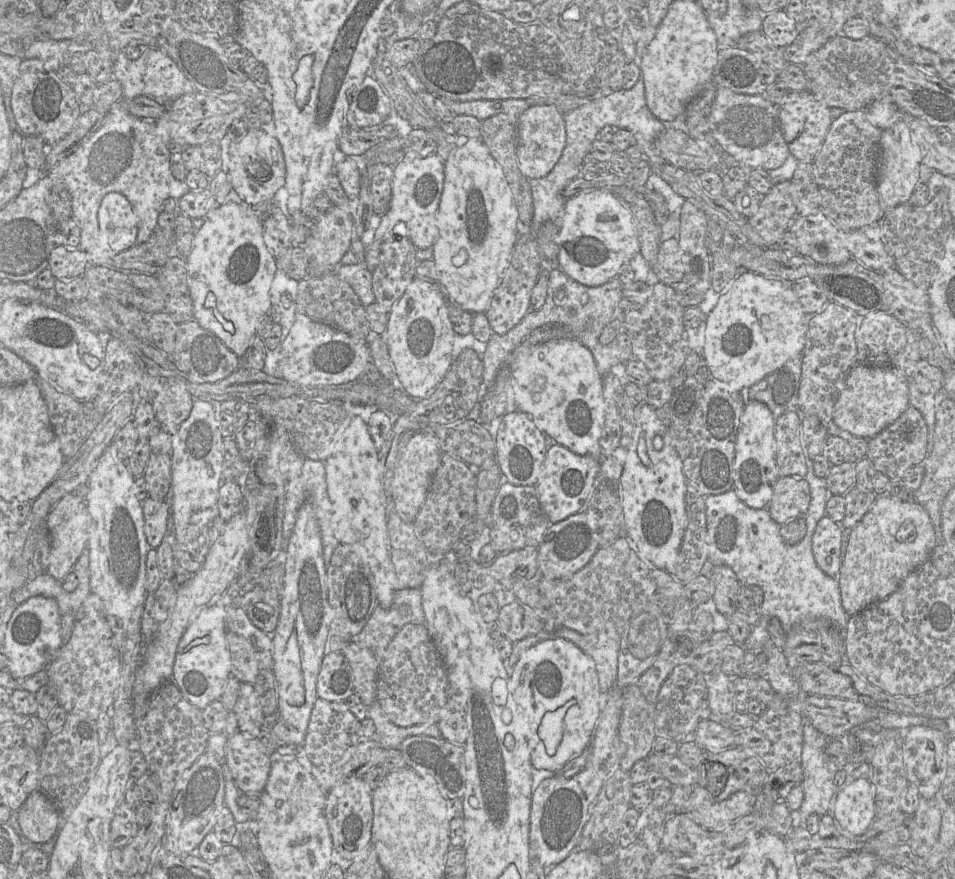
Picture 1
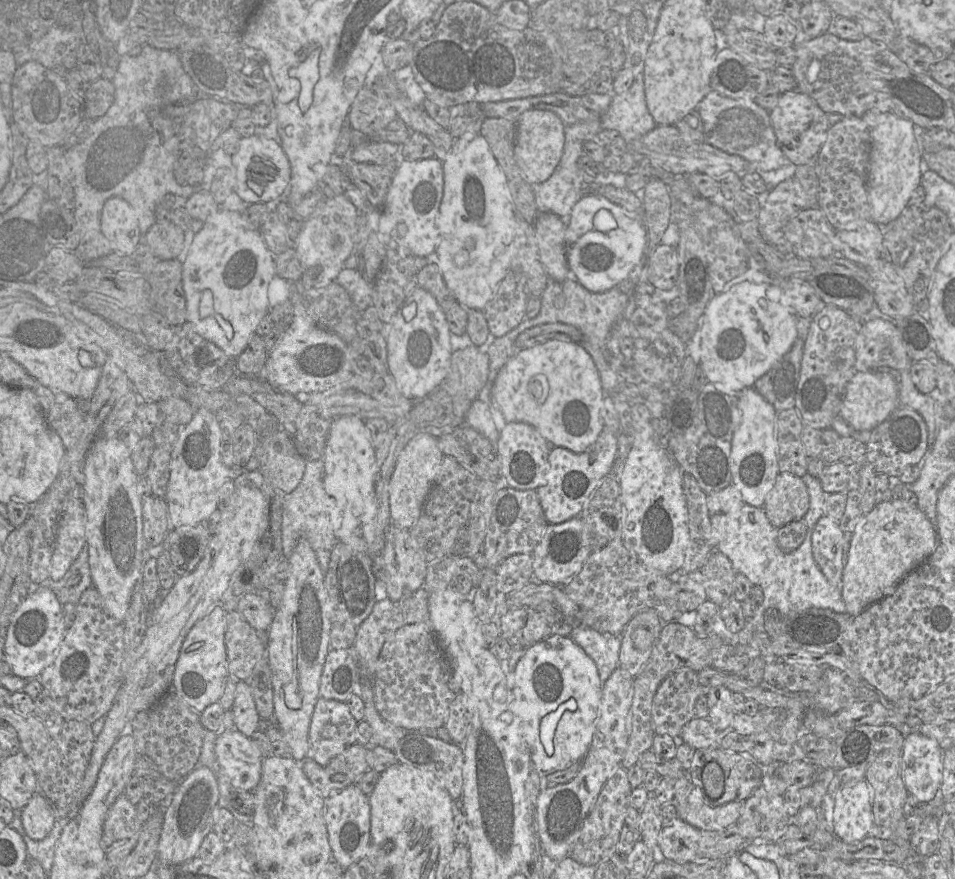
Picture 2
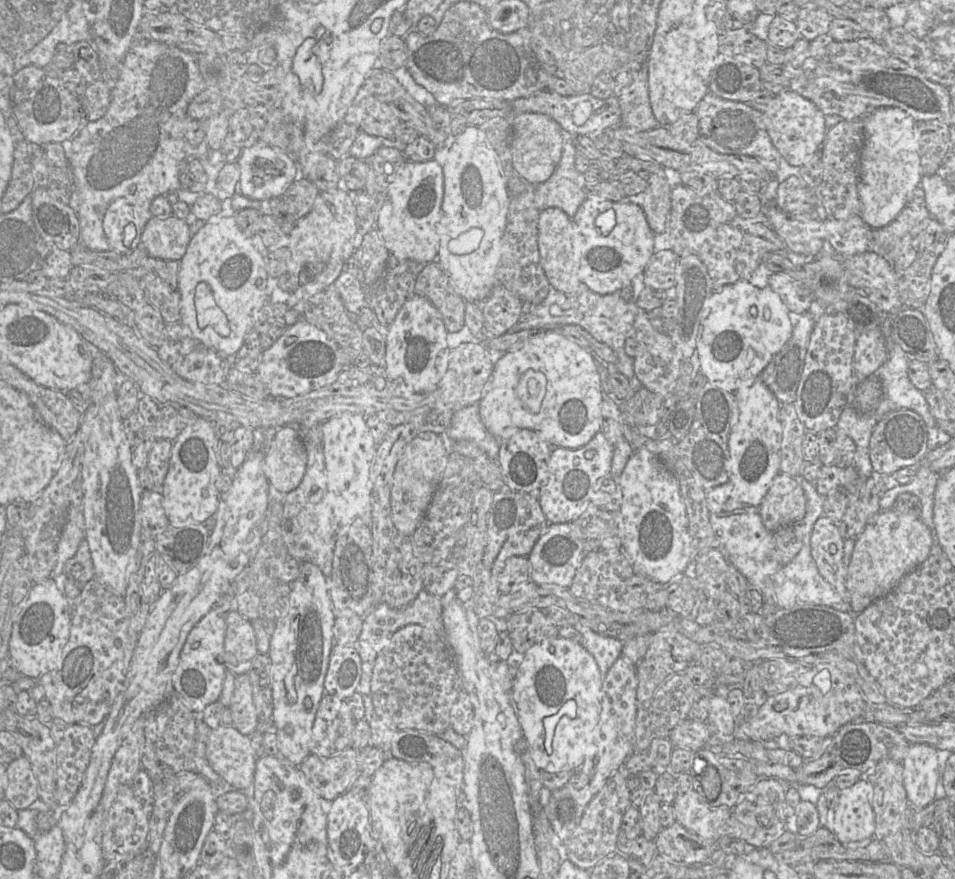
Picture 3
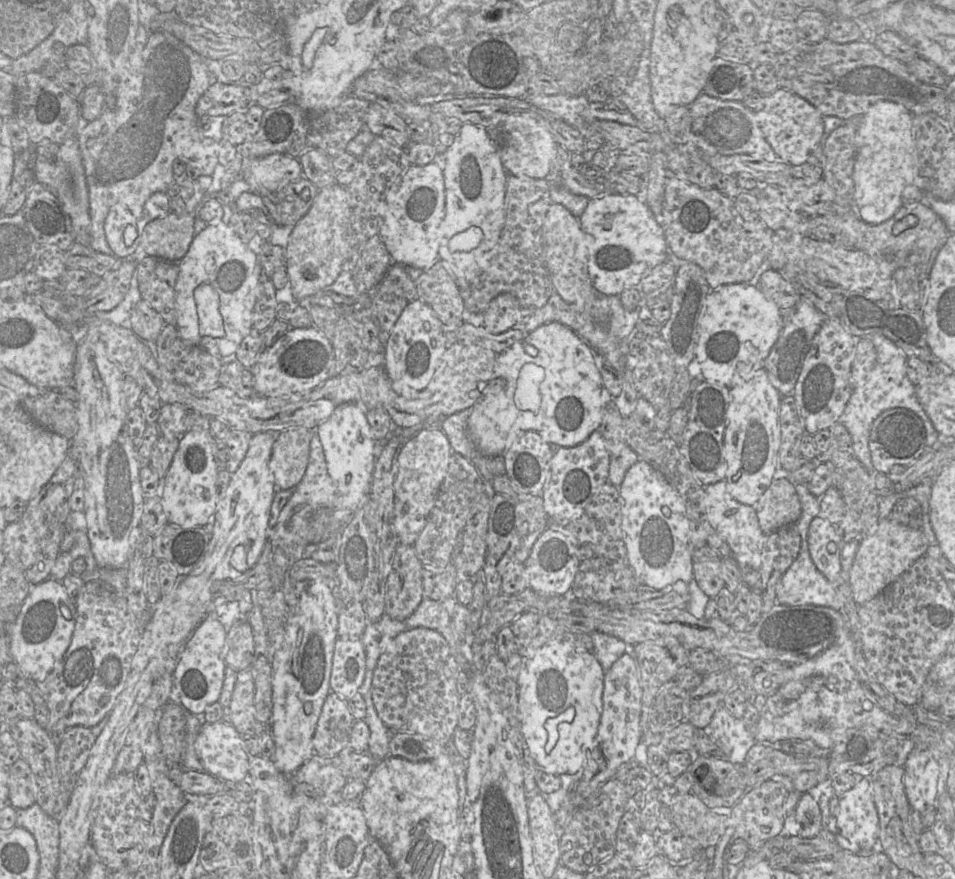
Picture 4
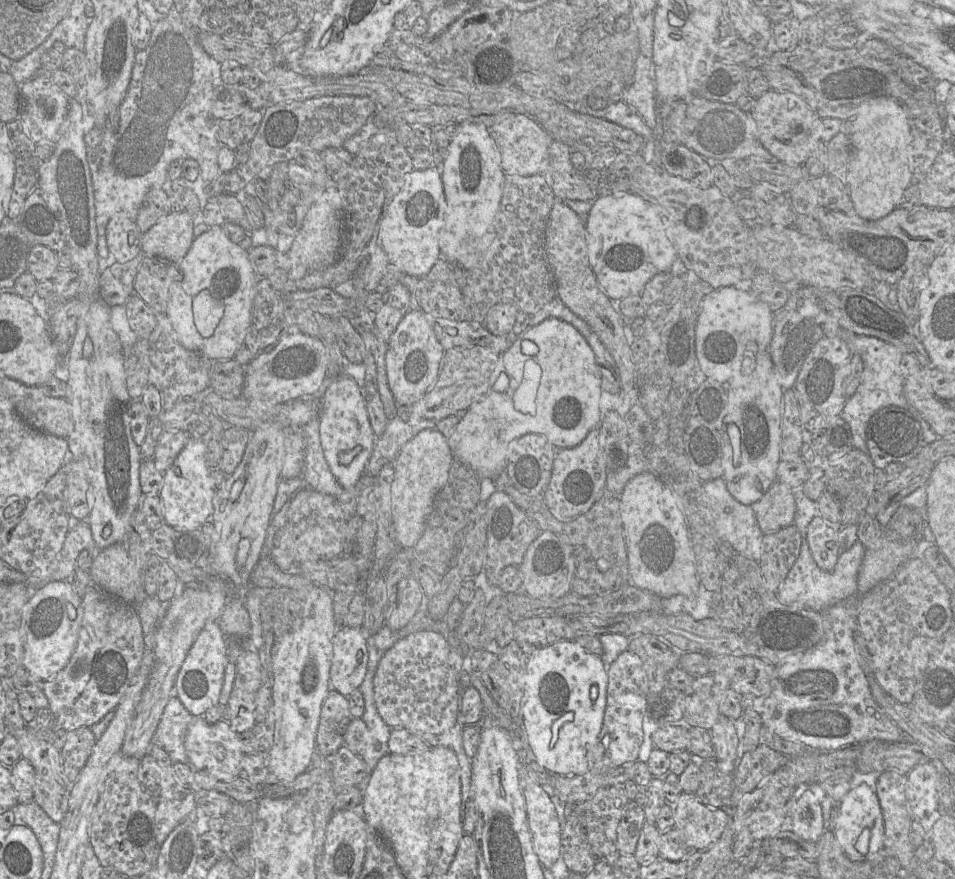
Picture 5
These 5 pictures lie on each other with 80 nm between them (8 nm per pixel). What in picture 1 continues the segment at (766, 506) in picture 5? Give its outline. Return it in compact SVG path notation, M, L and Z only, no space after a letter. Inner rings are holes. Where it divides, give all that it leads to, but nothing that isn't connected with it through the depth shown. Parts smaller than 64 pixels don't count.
M778 476L767 506L771 518L780 526L789 520L804 517L810 504L810 488L802 477Z

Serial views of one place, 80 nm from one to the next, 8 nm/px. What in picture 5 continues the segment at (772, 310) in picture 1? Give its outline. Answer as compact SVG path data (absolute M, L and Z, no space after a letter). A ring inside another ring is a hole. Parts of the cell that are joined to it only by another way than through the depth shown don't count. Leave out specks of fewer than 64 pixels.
M735 286L714 289L704 296L696 324L695 352L697 364L708 379L728 382L732 372L741 373L746 350L752 353L768 351L773 336L774 313L769 306Z

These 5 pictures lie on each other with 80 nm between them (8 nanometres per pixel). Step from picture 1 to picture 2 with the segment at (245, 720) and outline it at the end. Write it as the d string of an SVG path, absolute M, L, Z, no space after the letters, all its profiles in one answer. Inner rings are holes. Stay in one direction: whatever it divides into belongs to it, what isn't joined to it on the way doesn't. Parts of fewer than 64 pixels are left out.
M237 680L232 712L235 728L247 737L258 729L260 716L248 681Z

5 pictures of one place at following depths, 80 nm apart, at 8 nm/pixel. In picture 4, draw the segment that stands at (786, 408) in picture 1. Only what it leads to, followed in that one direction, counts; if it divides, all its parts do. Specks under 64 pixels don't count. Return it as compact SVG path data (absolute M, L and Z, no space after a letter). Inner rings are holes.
M801 297L793 308L781 311L783 316L783 327L778 340L763 363L763 368L766 370L771 384L783 397L793 394L812 340L826 319L826 316L806 297Z

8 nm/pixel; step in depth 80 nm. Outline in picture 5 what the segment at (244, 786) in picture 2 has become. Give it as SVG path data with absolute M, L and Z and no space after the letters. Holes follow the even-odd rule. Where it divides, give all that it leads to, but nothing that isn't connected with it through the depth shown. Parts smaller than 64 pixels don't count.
M194 716L188 726L184 739L188 763L194 770L208 773L219 780L234 780L241 772L241 761L244 756L238 734L229 724L221 721L208 723L203 716Z

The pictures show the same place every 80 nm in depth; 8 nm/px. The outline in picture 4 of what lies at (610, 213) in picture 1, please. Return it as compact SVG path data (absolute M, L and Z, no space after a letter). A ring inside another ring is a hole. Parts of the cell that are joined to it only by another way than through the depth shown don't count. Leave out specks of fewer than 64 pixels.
M608 192L592 198L578 220L586 235L588 274L602 295L619 296L626 289L638 288L646 273L671 254L658 218L635 195Z

